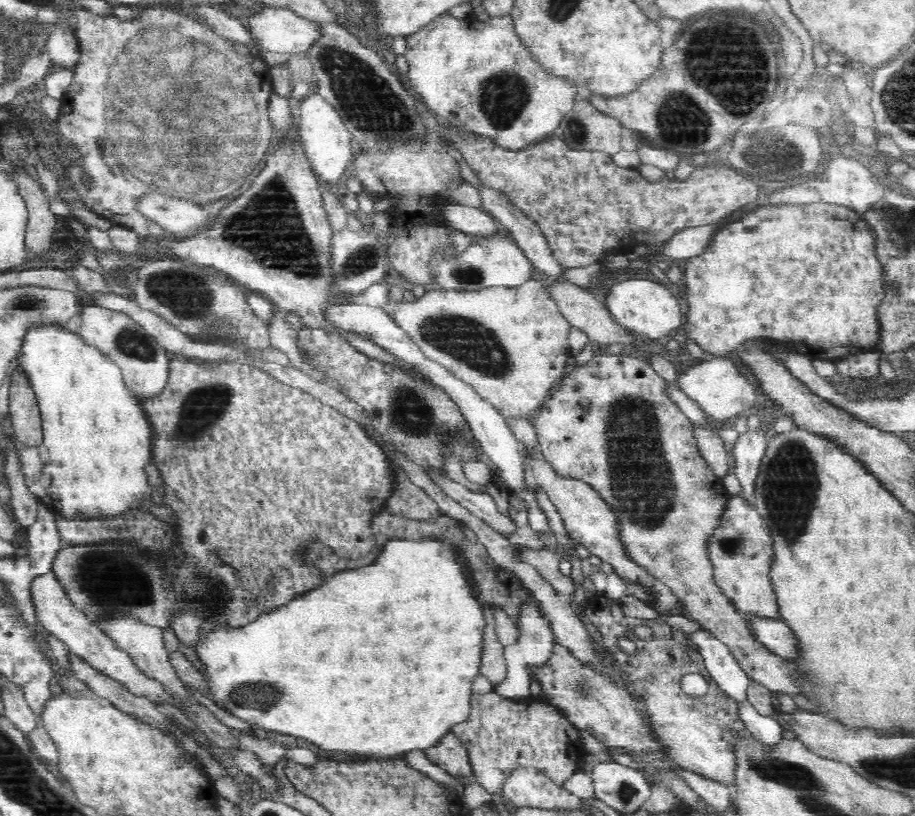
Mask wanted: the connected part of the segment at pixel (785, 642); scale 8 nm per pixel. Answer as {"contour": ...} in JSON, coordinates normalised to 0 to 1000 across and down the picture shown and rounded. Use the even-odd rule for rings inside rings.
{"contour":[[[805,748],[807,751],[810,751],[810,757],[812,757],[812,761],[814,762],[814,766],[817,768],[819,775],[821,775],[822,782],[828,787],[828,789],[832,789],[839,799],[843,799],[844,801],[847,801],[848,804],[851,804],[852,806],[859,808],[859,809],[863,809],[867,806],[868,801],[869,801],[869,787],[867,786],[867,779],[866,776],[863,775],[863,771],[854,761],[854,759],[851,756],[837,756],[837,755],[833,755],[833,754],[828,754],[828,752],[824,752],[824,751],[811,751],[808,750]]]}

